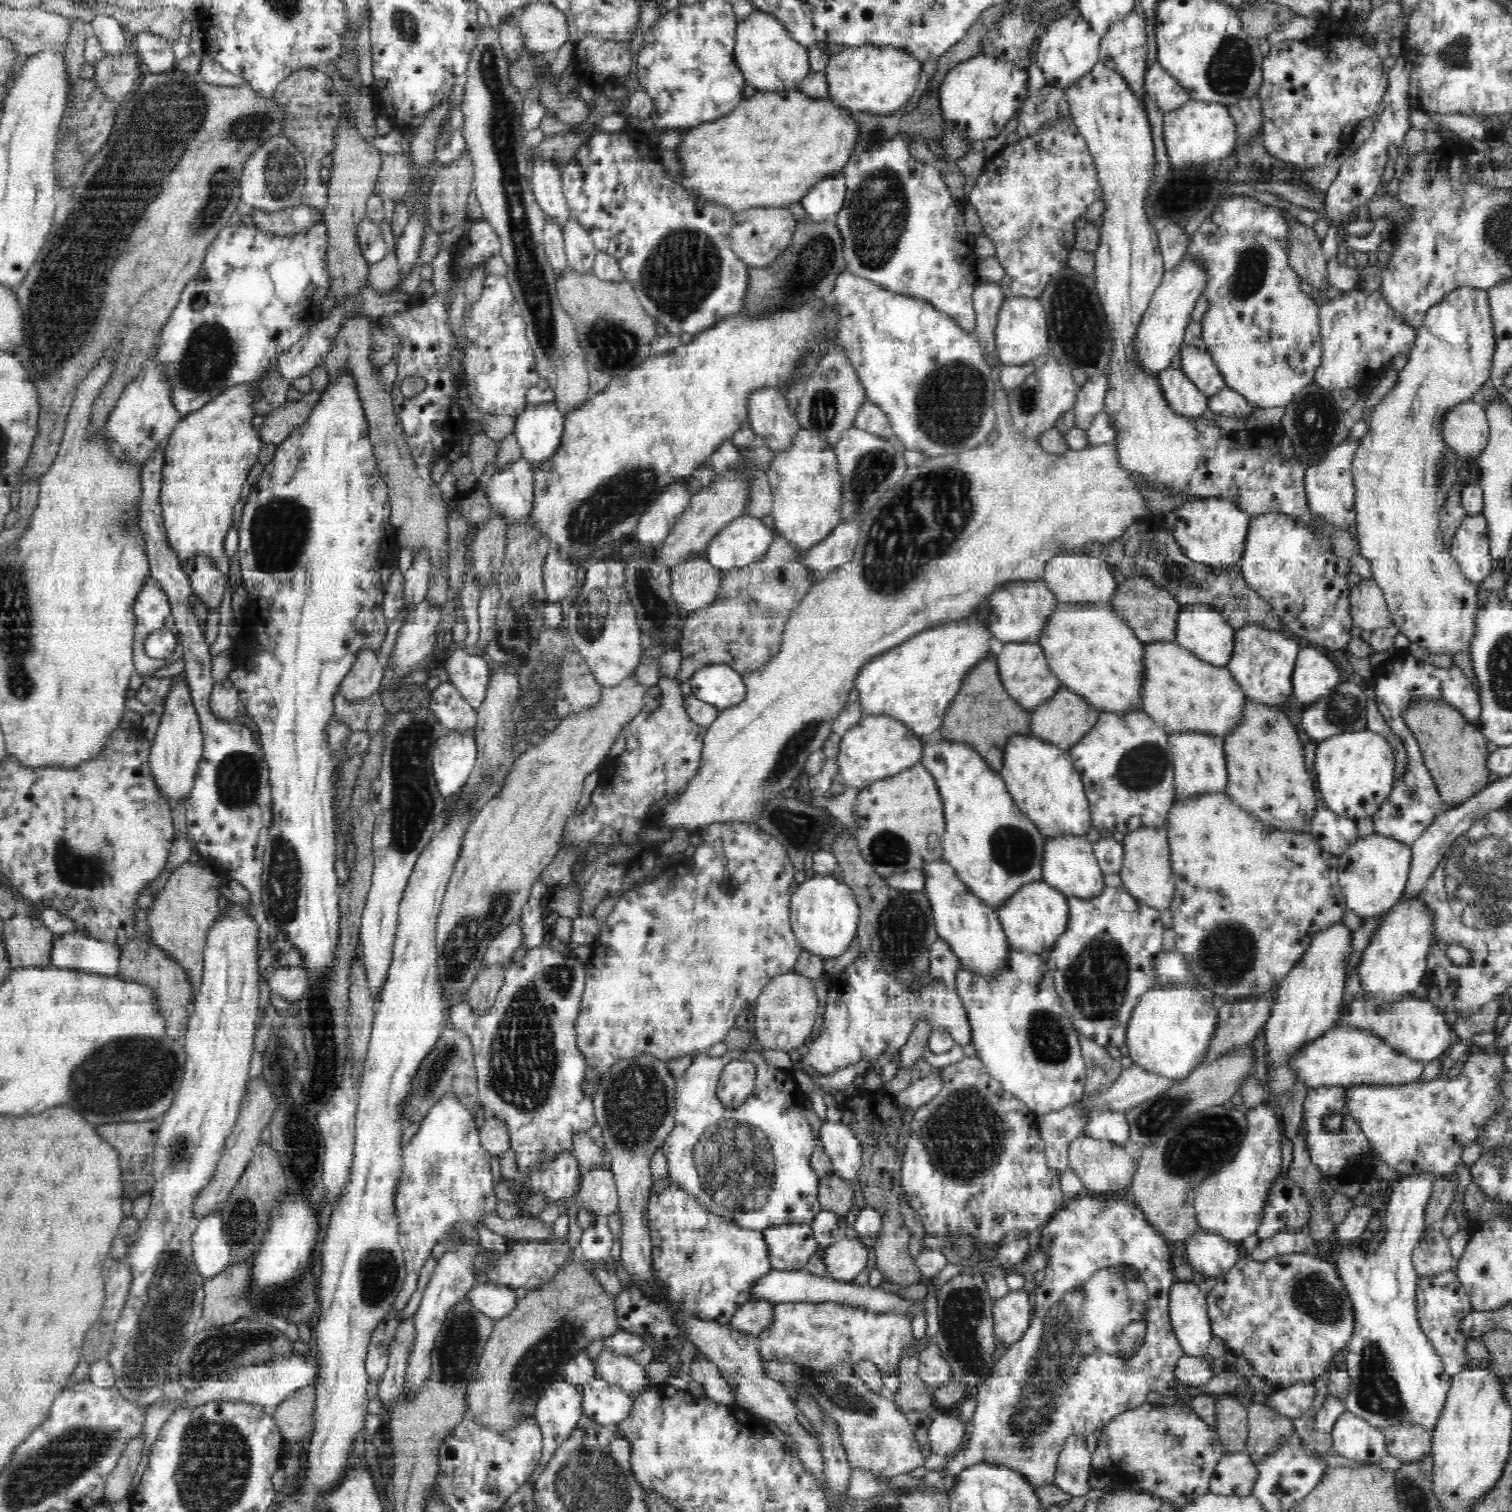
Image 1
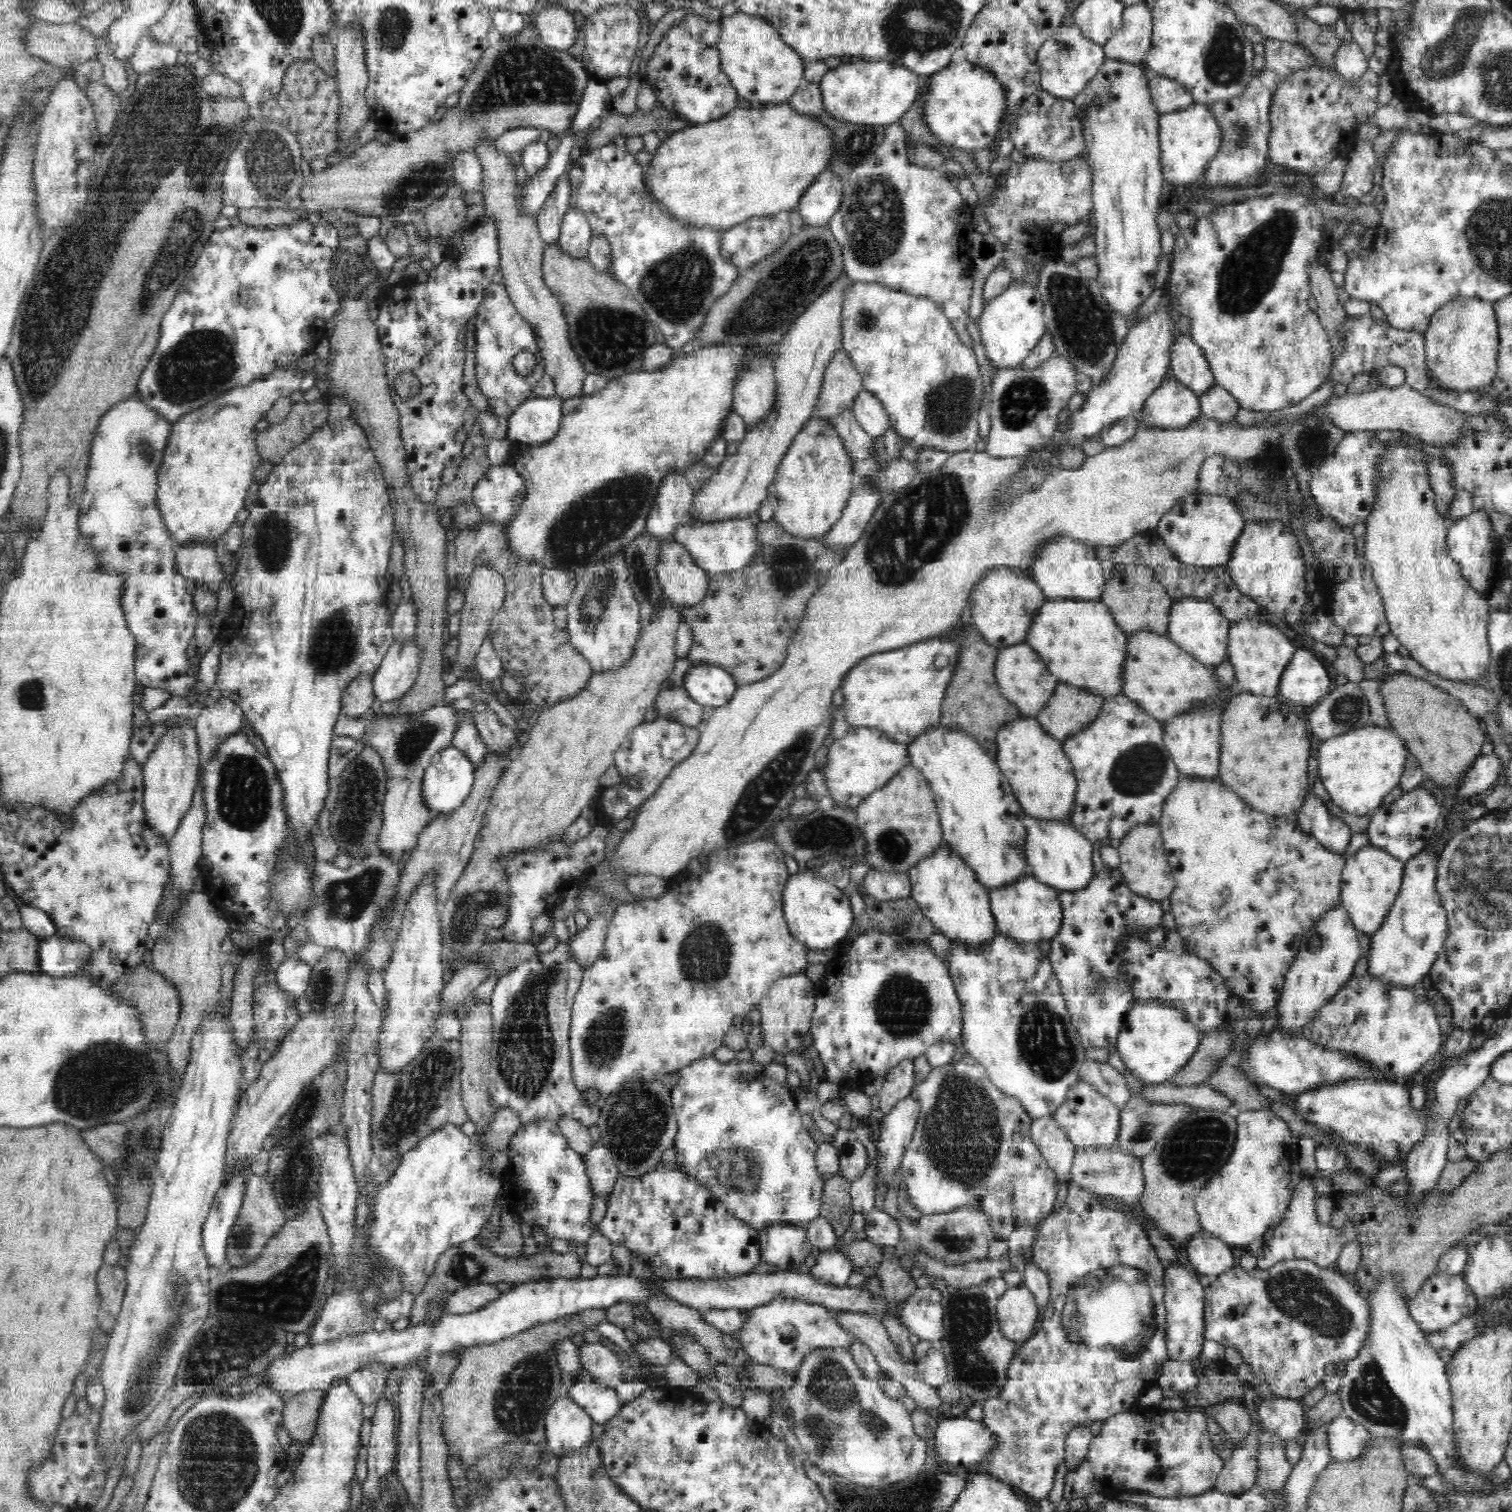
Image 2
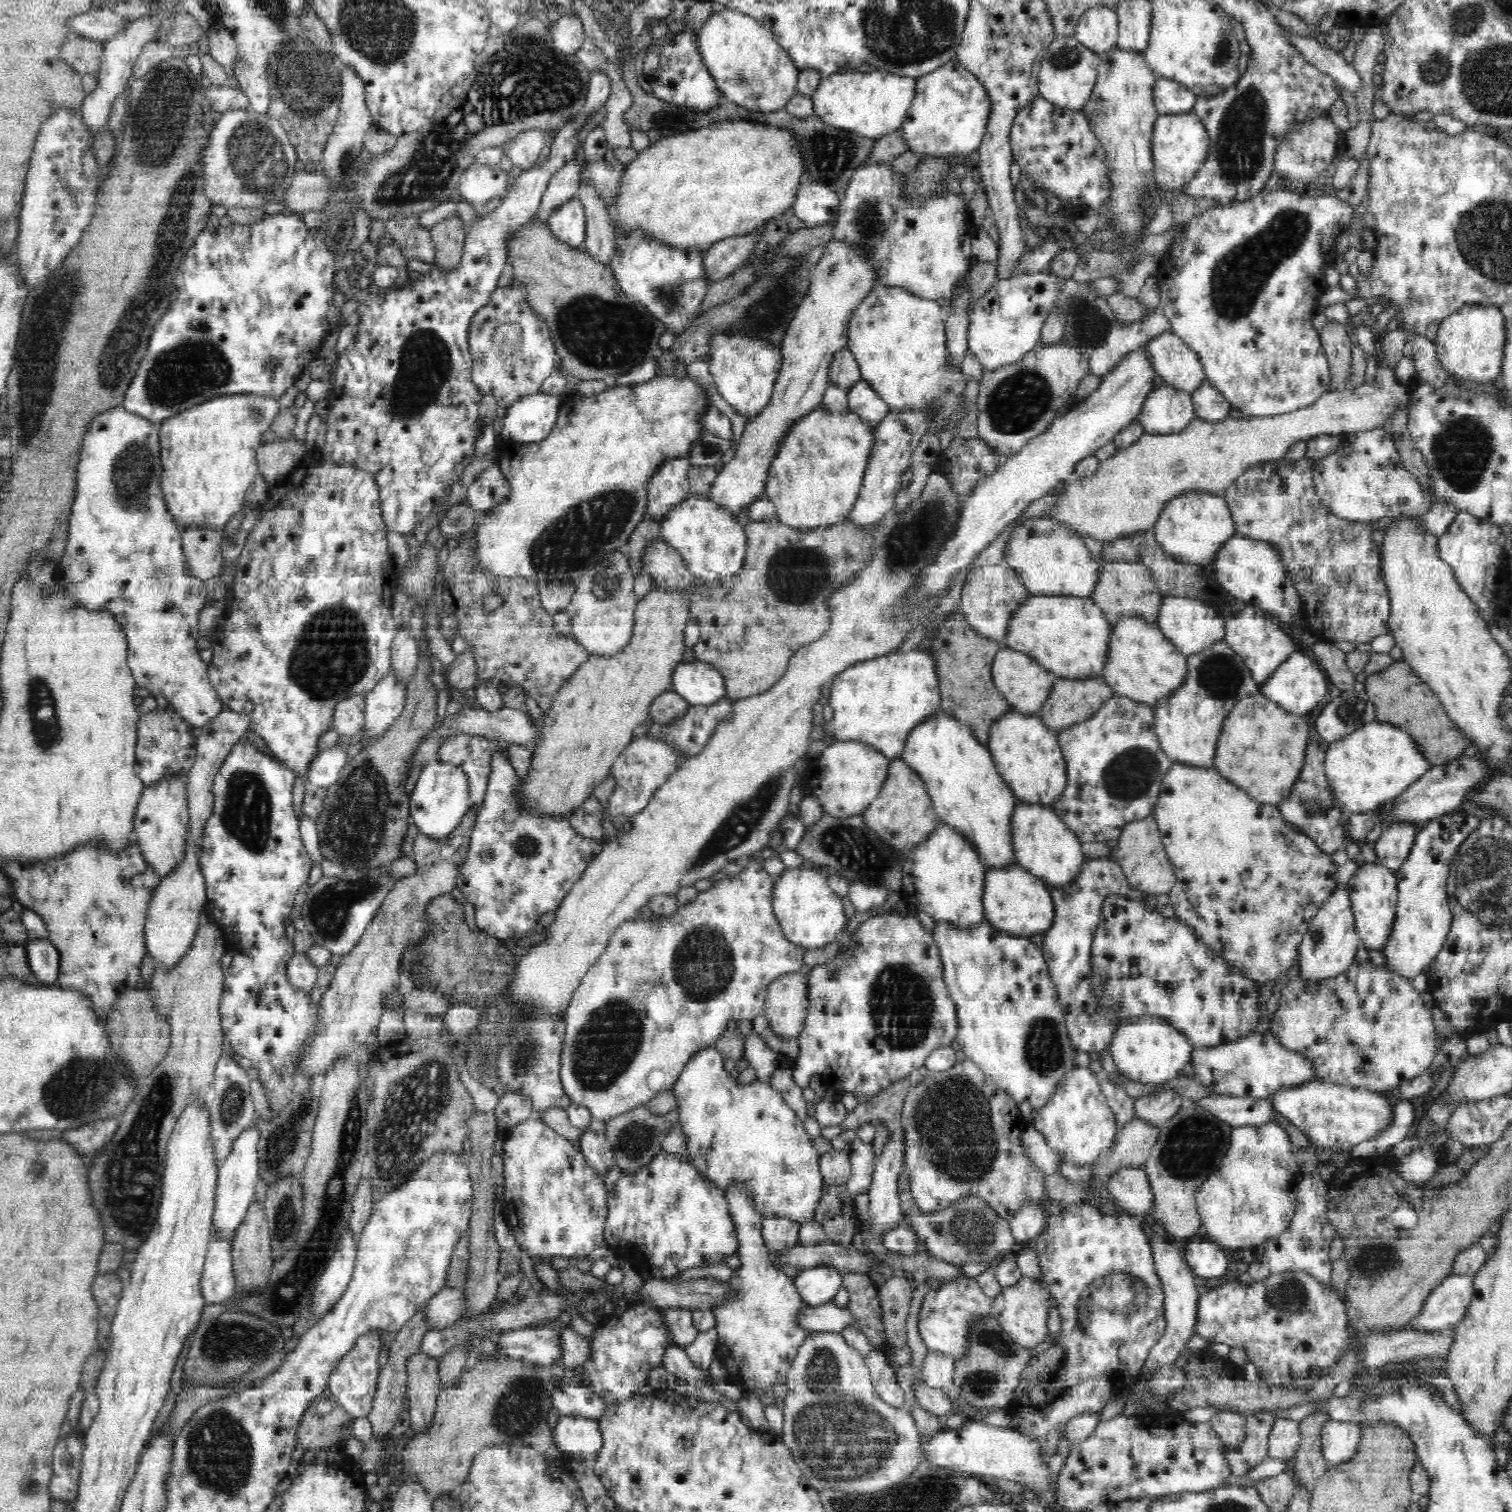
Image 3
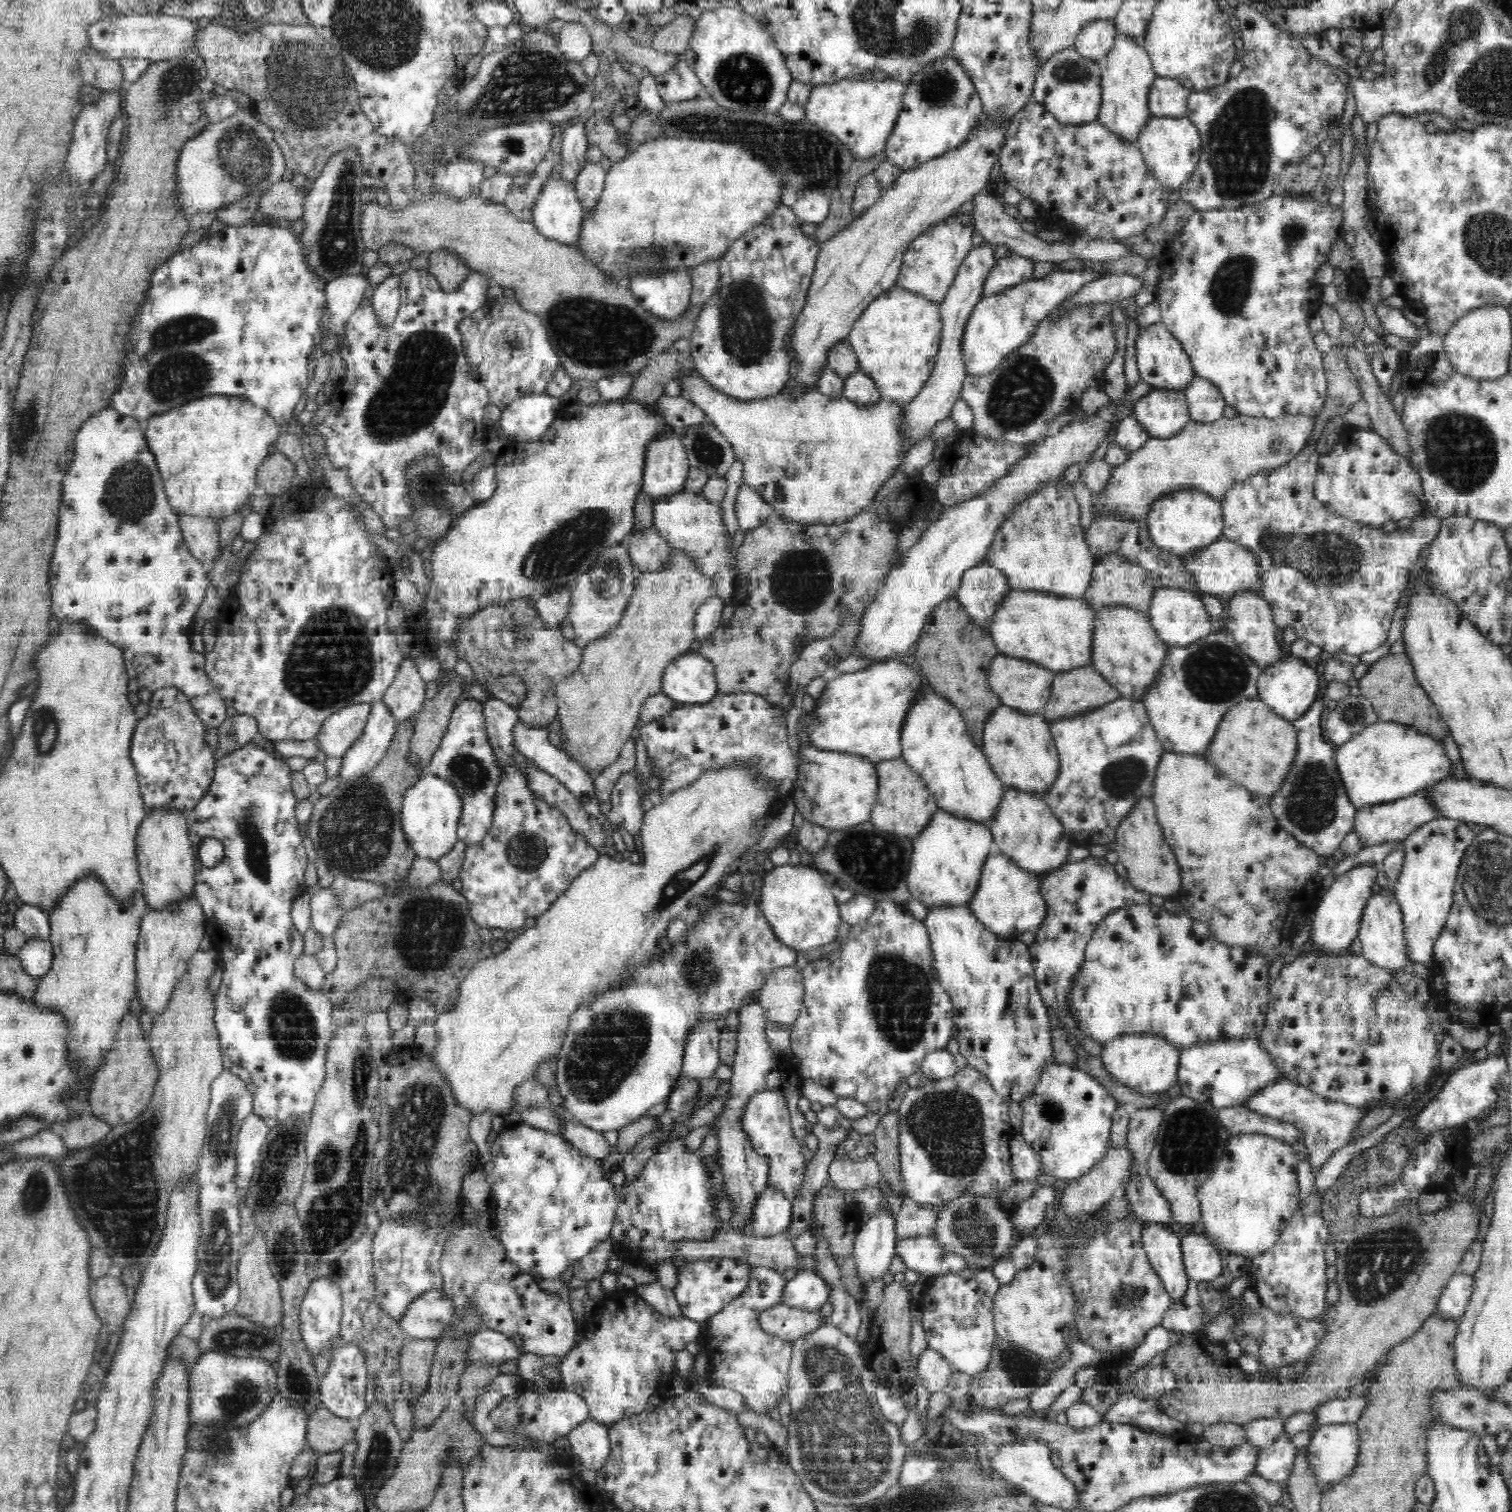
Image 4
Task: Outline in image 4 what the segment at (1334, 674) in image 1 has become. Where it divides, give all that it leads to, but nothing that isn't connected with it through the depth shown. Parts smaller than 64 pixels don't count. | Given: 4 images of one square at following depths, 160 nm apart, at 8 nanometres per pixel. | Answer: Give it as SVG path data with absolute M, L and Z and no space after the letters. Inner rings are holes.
M1288 656L1262 671L1257 682L1257 697L1282 718L1293 722L1316 702L1320 688L1318 682L1320 682L1318 672L1307 665L1306 660Z

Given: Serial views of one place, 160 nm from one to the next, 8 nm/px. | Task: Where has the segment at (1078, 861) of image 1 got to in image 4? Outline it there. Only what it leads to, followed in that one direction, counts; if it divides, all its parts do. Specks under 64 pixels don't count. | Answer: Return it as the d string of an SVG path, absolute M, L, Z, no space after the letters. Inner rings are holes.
M1005 789L1000 807L989 824L994 844L1000 852L1009 856L1022 870L1038 876L1060 870L1071 857L1068 850L1072 845L1065 825L1053 815L1046 800L1033 792Z

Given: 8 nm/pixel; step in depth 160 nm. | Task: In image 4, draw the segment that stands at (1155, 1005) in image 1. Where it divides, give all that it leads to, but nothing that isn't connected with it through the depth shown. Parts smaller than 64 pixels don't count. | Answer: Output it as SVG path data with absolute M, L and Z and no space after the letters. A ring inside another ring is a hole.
M1127 1033L1108 1042L1099 1054L1104 1068L1126 1088L1137 1090L1144 1096L1154 1096L1169 1088L1177 1081L1181 1049L1170 1044L1156 1033Z

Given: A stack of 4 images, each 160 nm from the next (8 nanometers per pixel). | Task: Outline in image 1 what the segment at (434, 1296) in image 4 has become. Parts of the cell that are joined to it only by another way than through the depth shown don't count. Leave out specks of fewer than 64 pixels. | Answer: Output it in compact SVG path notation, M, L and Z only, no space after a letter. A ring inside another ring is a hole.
M475 1284L465 1296L474 1310L489 1316L495 1321L510 1314L518 1299L511 1287L503 1284Z

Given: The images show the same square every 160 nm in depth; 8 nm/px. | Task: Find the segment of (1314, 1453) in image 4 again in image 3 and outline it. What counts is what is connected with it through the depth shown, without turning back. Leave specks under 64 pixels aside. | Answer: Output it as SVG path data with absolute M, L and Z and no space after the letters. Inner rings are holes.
M1328 1421L1321 1432L1322 1455L1330 1467L1350 1460L1357 1452L1363 1426L1339 1421Z

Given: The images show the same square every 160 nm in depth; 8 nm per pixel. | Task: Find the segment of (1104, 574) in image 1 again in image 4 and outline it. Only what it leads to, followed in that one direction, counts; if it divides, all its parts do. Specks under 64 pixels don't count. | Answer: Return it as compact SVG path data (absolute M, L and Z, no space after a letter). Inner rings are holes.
M1064 476L1054 480L1053 483L1048 484L1046 488L1042 488L1040 492L1034 492L1028 500L1021 503L1013 504L1013 512L1009 518L1006 519L1000 526L998 532L994 535L993 542L989 546L988 554L986 554L985 563L993 565L994 568L1005 572L1009 580L1009 586L1014 591L1035 591L1038 593L1050 593L1058 597L1083 598L1083 594L1089 587L1090 581L1093 579L1093 570L1097 561L1096 556L1090 552L1088 543L1085 541L1085 532L1080 523L1080 504L1076 502L1073 488L1066 486Z

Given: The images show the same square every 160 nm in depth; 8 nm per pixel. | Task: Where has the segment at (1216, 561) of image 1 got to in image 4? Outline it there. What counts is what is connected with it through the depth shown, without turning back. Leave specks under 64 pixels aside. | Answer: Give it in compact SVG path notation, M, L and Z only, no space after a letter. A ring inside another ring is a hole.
M1180 491L1170 495L1162 496L1157 503L1149 508L1148 519L1145 520L1152 542L1164 552L1176 555L1196 555L1204 547L1208 547L1215 540L1223 536L1224 528L1221 503L1208 494L1199 491Z

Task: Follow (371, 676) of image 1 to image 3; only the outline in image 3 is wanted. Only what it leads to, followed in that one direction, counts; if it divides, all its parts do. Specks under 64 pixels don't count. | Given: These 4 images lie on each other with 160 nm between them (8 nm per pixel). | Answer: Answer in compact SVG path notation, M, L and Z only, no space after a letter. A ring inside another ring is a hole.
M354 694L346 699L338 704L331 724L331 729L339 734L342 743L363 730L365 721L365 695Z

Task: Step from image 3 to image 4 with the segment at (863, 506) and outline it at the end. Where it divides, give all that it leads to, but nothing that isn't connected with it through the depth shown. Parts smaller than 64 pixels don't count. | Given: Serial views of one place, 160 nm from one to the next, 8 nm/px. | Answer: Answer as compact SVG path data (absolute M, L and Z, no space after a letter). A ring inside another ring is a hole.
M982 243L974 247L966 255L958 272L946 293L944 300L939 304L942 321L942 336L939 344L939 353L934 363L935 367L922 387L922 390L904 406L902 418L905 420L905 434L907 434L907 452L914 446L914 443L924 440L931 434L936 422L942 422L947 416L950 417L955 402L961 396L964 379L968 376L962 356L962 337L968 318L971 312L983 297L983 286L990 274L991 268L997 263L994 256L995 245Z

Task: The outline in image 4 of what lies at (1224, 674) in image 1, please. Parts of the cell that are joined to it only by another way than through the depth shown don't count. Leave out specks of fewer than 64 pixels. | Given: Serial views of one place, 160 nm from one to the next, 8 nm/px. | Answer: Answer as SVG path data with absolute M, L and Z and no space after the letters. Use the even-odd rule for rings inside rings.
M1108 607L1096 611L1097 620L1093 626L1093 652L1090 666L1094 667L1120 694L1140 700L1143 694L1159 677L1169 644L1164 642L1156 632L1149 617L1130 607Z

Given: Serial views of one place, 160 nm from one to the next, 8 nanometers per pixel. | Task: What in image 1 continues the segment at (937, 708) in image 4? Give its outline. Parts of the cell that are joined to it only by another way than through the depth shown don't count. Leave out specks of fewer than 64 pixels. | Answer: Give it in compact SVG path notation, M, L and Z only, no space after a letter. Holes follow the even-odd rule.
M939 735L924 740L920 763L935 778L945 812L942 858L966 885L991 908L1000 908L1020 887L1042 881L1046 838L1016 805L1000 772L993 771L978 752Z

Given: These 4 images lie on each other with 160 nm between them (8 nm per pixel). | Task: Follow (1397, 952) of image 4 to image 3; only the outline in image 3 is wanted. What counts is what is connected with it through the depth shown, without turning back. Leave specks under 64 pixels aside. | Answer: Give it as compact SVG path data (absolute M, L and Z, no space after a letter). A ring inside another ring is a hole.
M1364 861L1364 865L1358 866L1353 877L1347 883L1347 890L1350 891L1351 908L1354 912L1355 928L1362 940L1361 944L1366 951L1382 952L1391 936L1391 930L1397 916L1397 886L1398 877L1385 865L1376 862L1375 865Z

